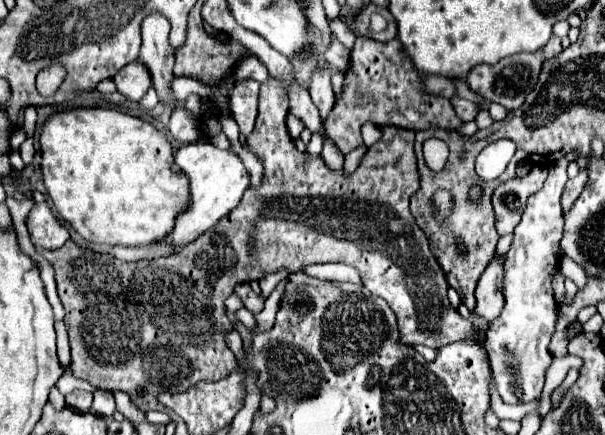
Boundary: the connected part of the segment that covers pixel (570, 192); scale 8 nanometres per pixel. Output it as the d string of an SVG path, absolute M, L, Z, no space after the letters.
M582 166L580 174L566 182L566 188L564 188L564 194L562 194L562 210L564 212L568 212L572 208L572 204L574 204L574 200L578 200L578 196L582 194L582 188L586 186L586 180L588 180L588 172Z

